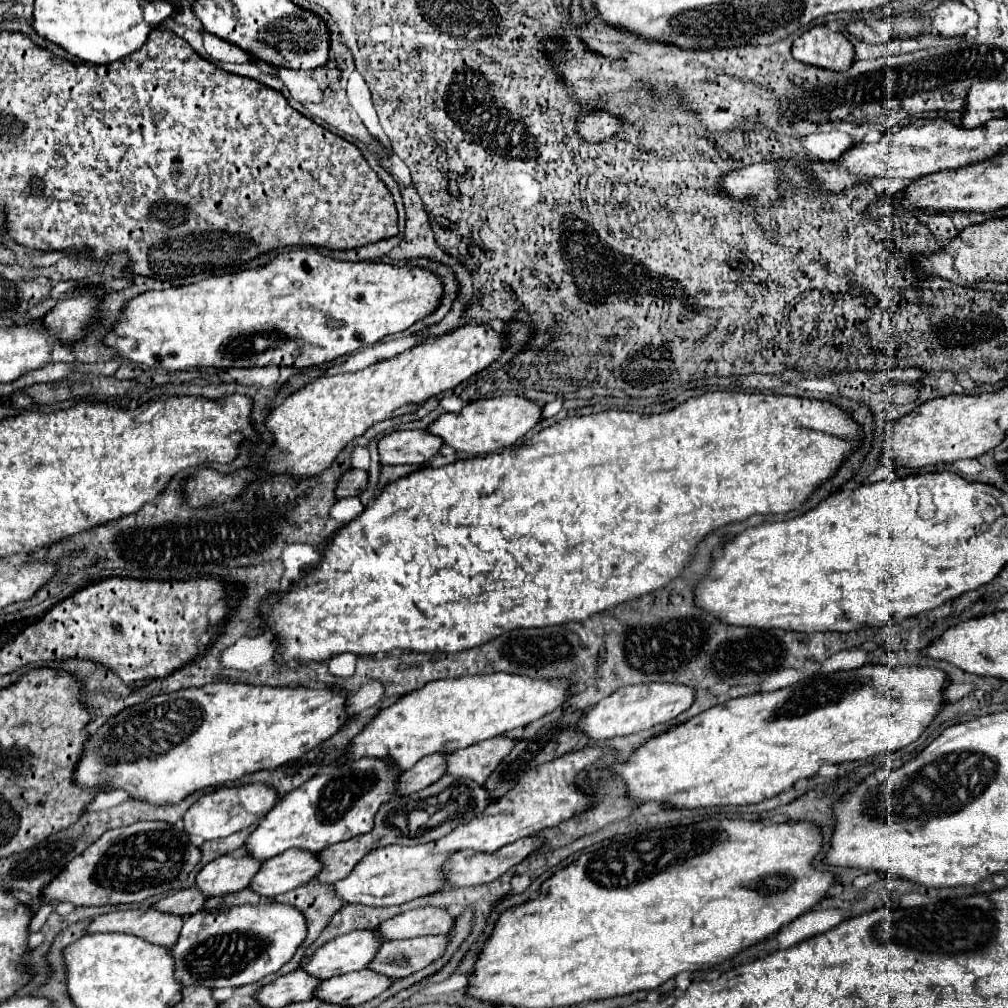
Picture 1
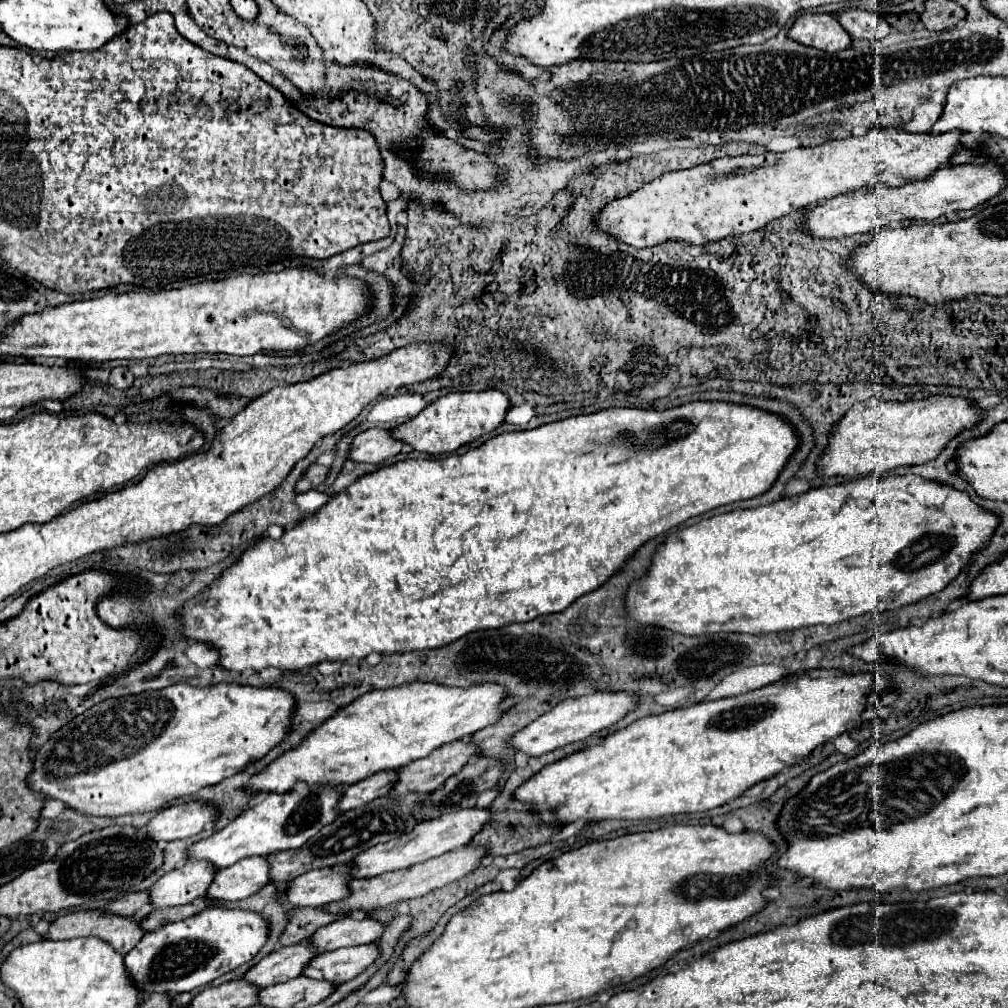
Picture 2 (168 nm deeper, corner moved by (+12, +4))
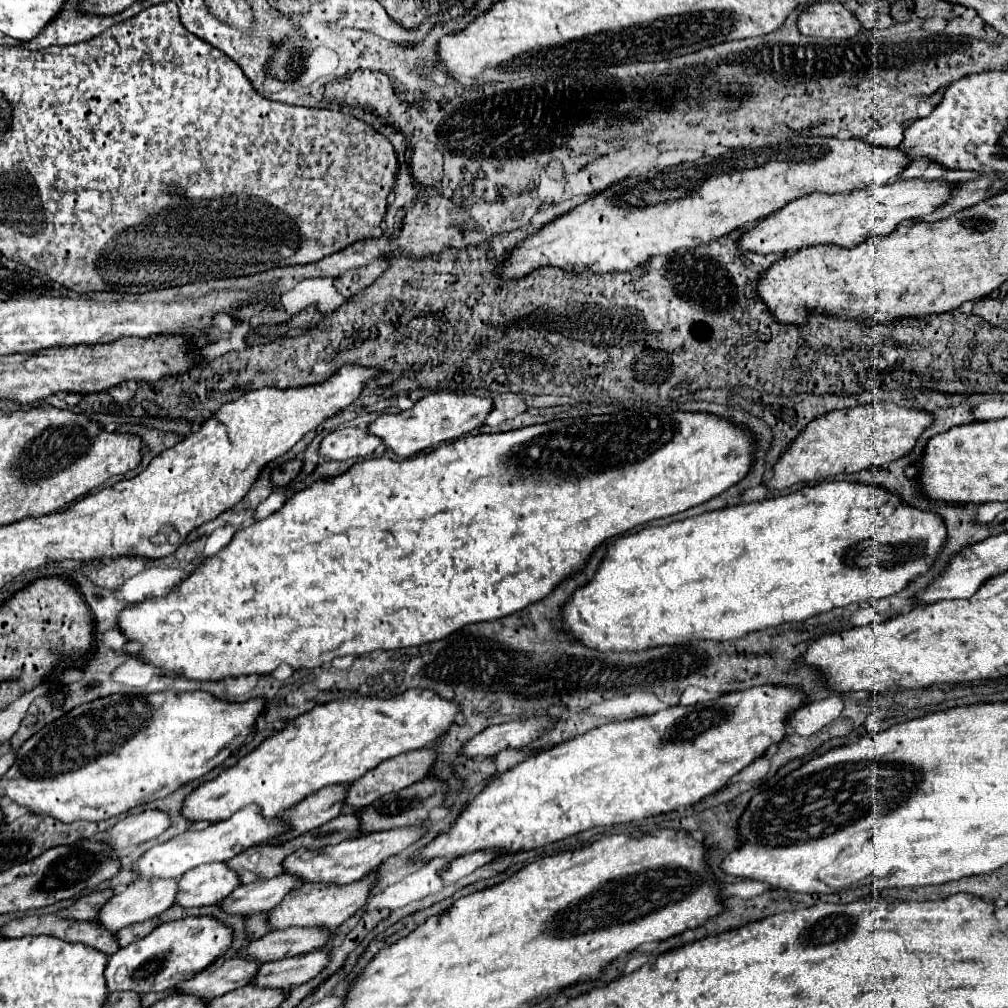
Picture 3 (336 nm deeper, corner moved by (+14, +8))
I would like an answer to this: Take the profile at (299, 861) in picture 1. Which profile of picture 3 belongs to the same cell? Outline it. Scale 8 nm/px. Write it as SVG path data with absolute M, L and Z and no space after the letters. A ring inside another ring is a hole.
M209 863L199 865L185 873L179 879L177 905L181 907L201 907L221 903L229 893L233 893L241 885L239 873L233 871L225 863Z

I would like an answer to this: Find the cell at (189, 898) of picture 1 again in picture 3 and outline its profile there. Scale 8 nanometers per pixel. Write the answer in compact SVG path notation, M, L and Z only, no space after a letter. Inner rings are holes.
M95 891L91 895L79 897L71 907L59 911L61 917L71 917L71 919L83 919L83 921L93 921L99 917L101 907L113 897L113 891Z

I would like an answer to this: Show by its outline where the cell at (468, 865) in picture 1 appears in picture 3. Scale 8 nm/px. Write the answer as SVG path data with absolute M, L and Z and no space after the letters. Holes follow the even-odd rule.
M369 873L363 879L349 883L349 885L305 883L299 889L295 889L293 893L289 893L289 897L285 897L285 901L281 901L281 905L277 909L269 911L269 923L275 929L285 929L285 927L339 927L343 921L347 921L351 915L355 915L359 909L365 907L365 903L371 897L375 883L377 883L375 873Z

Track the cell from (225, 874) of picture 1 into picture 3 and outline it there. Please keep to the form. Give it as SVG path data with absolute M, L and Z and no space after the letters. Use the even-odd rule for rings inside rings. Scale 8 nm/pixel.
M159 877L135 879L125 891L117 893L113 899L109 899L109 903L105 903L105 907L101 909L101 915L97 917L97 921L105 929L117 933L125 925L133 925L133 923L145 921L149 917L161 915L165 909L169 909L175 903L175 897L177 897L177 879L159 879Z

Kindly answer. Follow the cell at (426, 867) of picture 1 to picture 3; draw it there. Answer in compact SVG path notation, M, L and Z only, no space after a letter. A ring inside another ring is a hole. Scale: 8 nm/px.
M279 875L265 881L255 881L249 885L239 885L225 901L221 901L221 907L227 913L241 913L241 915L255 915L261 911L275 909L287 893L301 887L305 881L297 875Z

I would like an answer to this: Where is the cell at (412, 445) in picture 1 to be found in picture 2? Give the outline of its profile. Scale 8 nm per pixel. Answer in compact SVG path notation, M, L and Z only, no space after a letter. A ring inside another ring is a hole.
M375 427L355 435L349 445L349 459L359 463L383 463L385 459L401 453L401 449L403 443L393 439L389 431Z

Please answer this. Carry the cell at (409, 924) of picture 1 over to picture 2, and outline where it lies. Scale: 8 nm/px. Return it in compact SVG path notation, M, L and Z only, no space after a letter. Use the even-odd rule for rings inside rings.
M343 917L325 927L319 927L307 939L307 943L313 945L319 953L323 953L323 951L339 949L339 947L373 943L383 933L383 929L385 929L385 925L371 917L365 917L365 919Z

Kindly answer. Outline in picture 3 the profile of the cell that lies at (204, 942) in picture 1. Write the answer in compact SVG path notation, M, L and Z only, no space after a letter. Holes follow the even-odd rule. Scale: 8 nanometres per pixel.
M209 915L183 917L161 923L153 933L135 941L109 957L105 979L111 991L135 991L139 995L175 989L187 975L207 969L217 957L223 957L233 945L233 929Z

